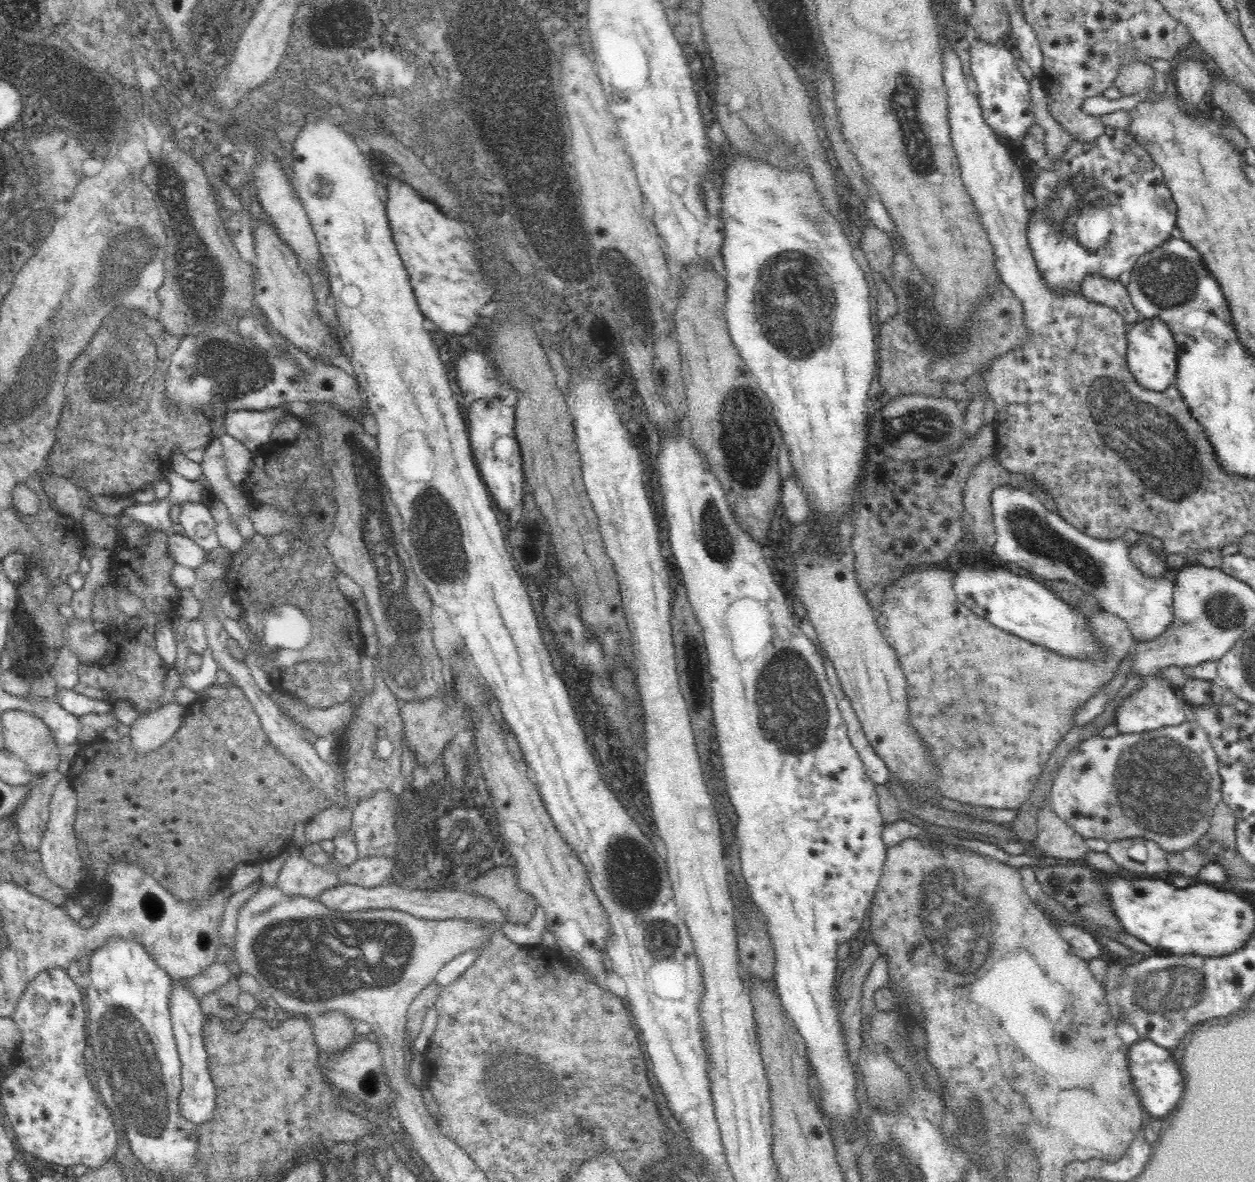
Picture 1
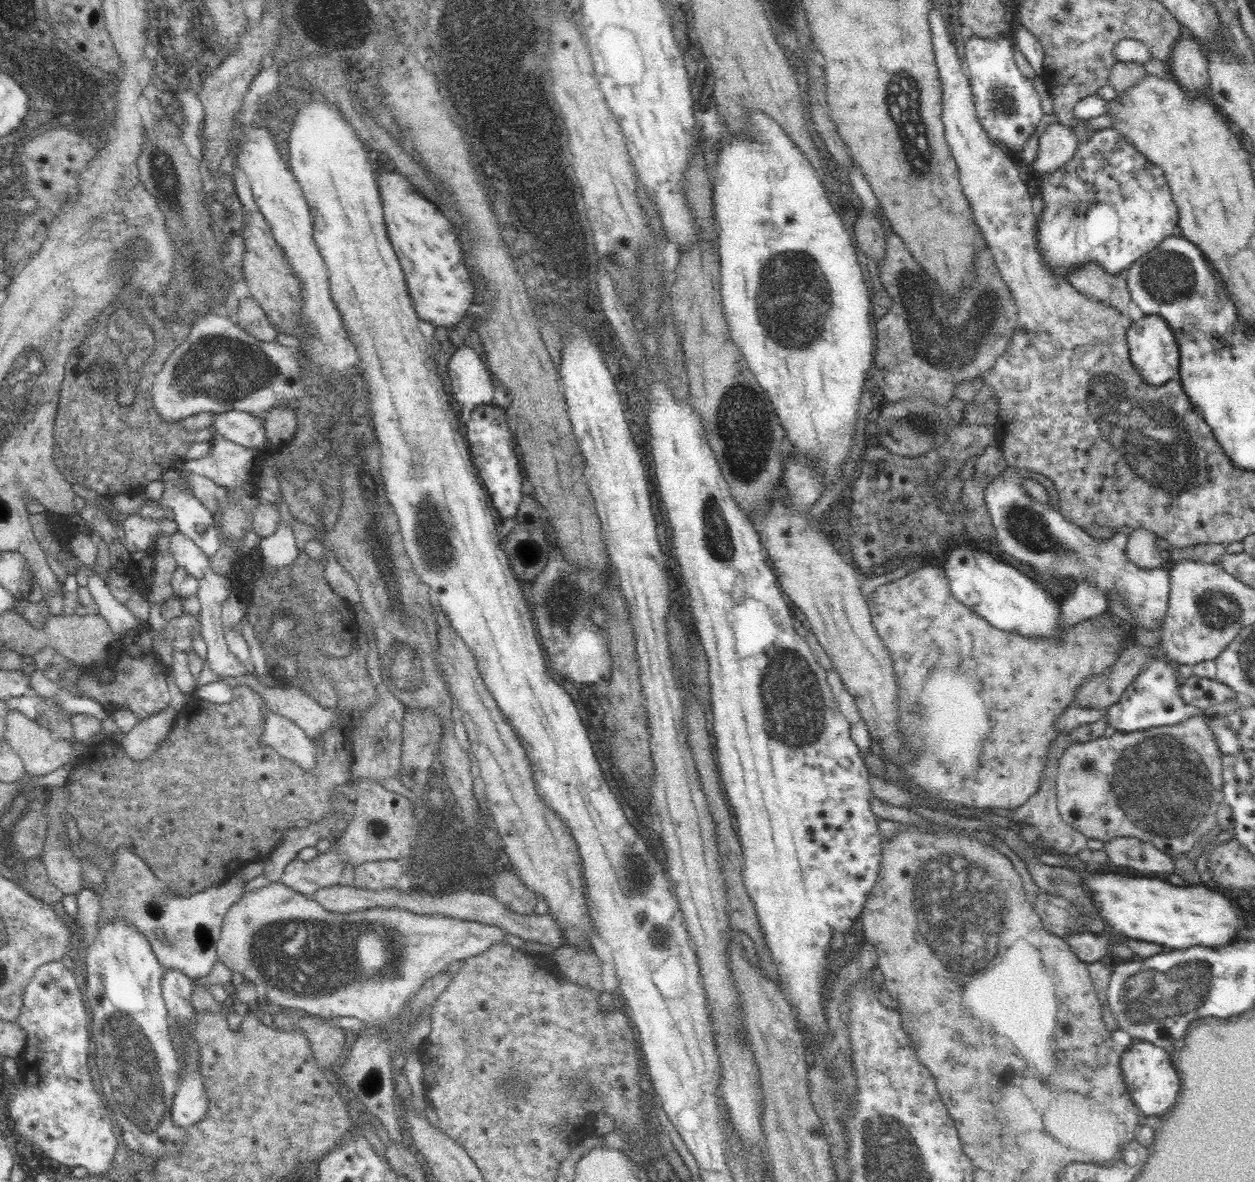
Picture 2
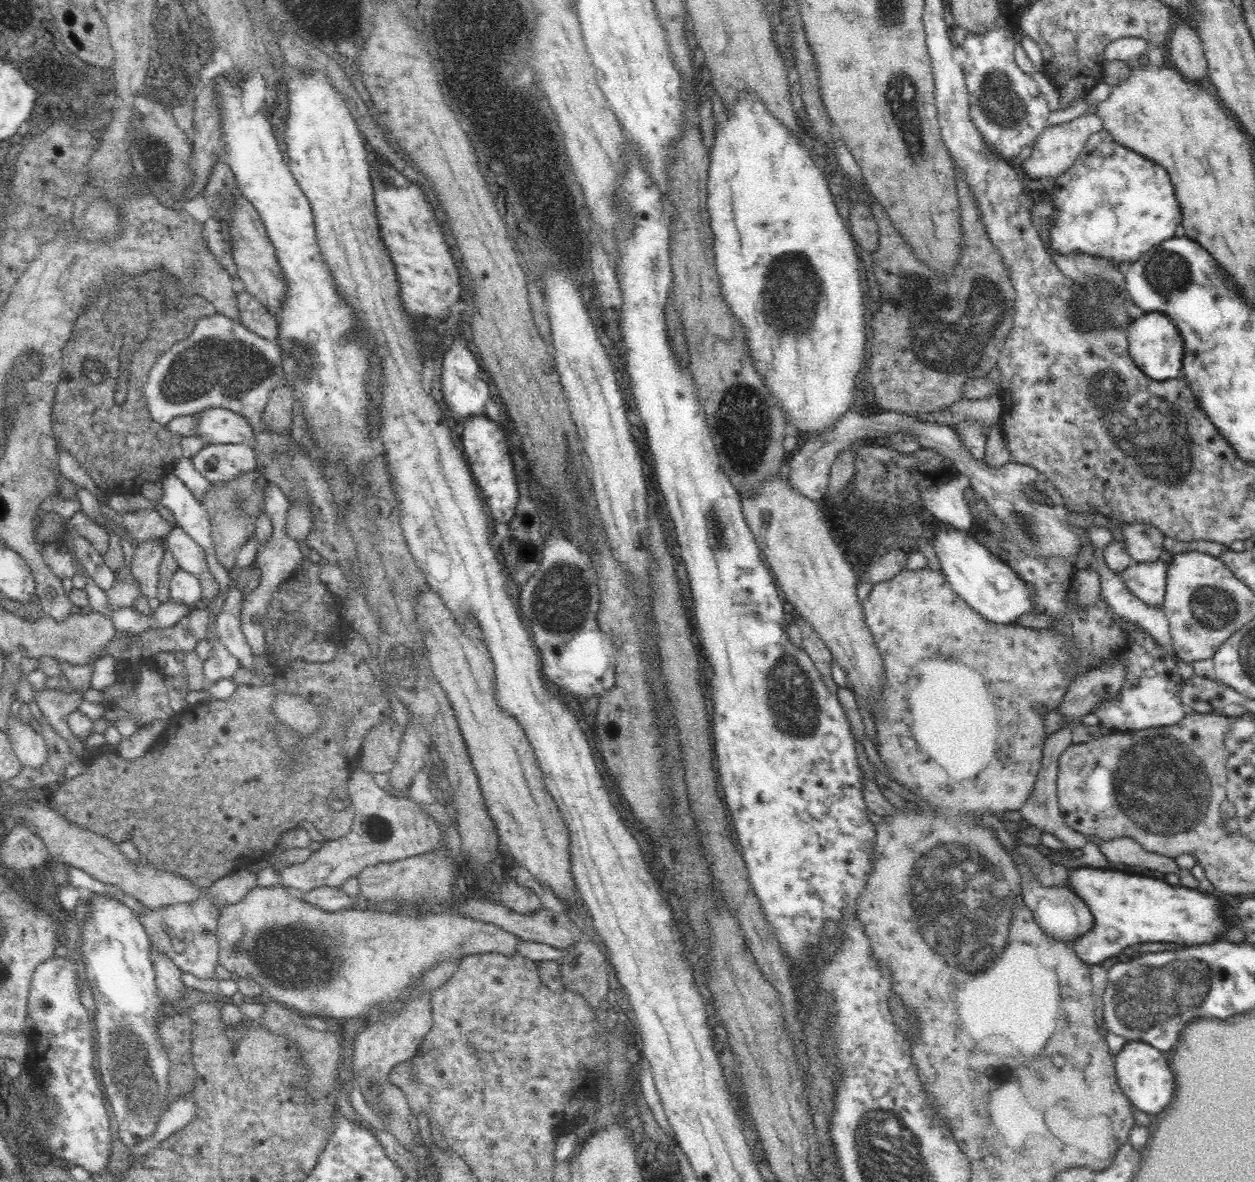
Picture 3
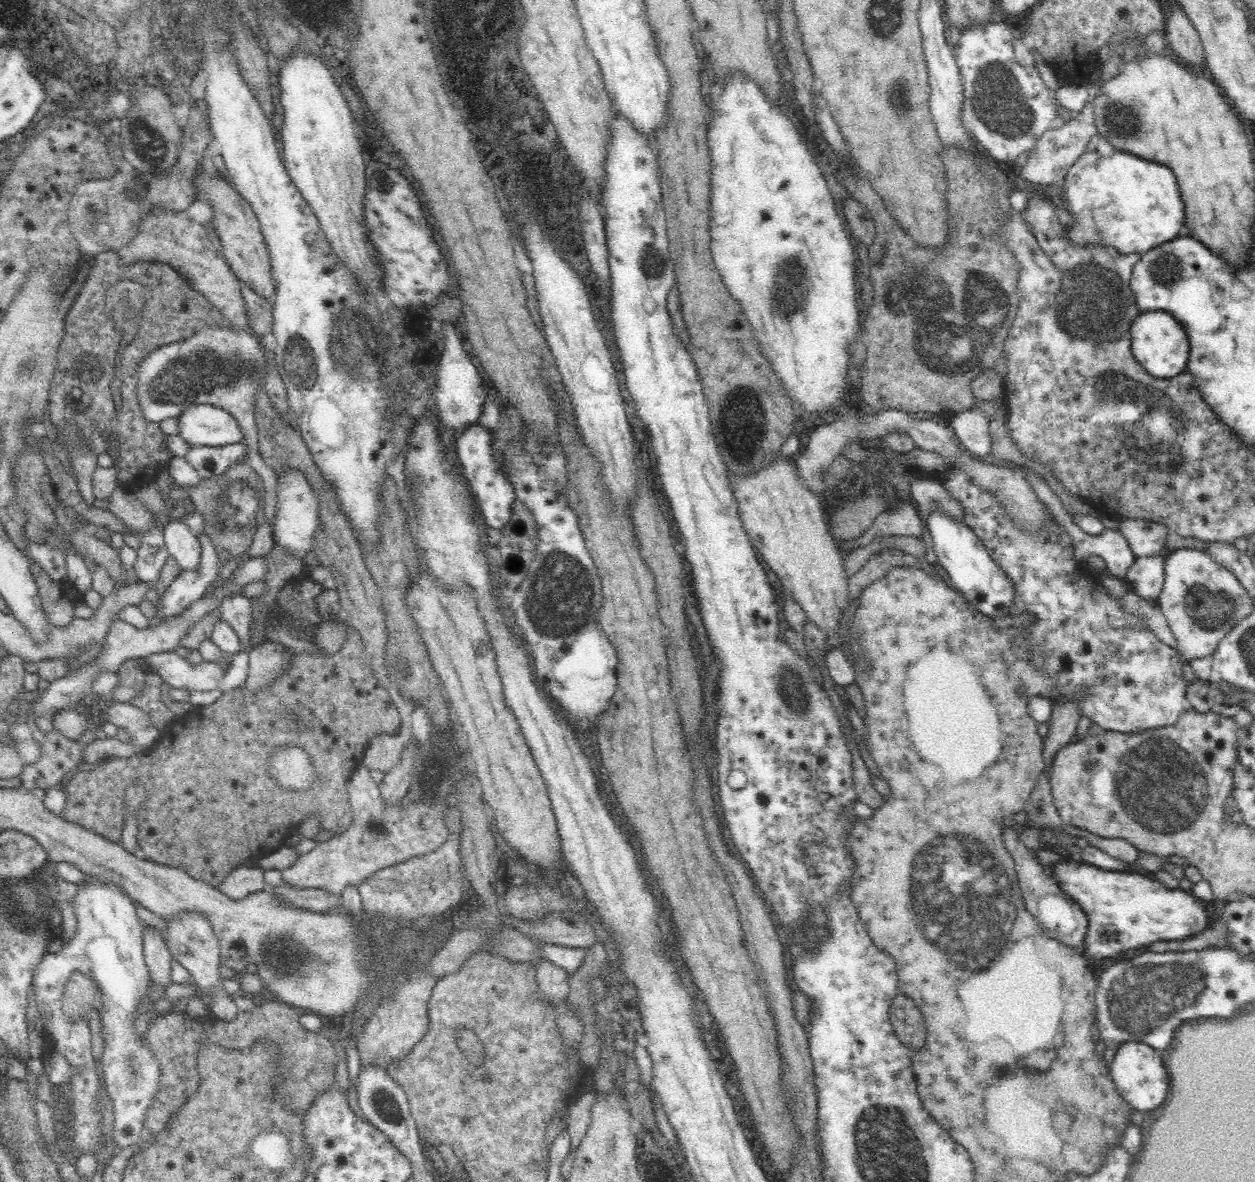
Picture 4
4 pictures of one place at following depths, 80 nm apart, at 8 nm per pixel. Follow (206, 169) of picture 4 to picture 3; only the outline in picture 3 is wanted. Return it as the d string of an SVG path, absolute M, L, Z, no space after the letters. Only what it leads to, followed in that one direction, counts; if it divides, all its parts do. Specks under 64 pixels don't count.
M246 197L233 198L233 211L229 220L230 239L232 239L232 256L236 263L238 280L243 282L248 291L258 302L266 305L270 315L280 320L280 311L287 291L287 284L276 256L276 251L266 233L262 217Z

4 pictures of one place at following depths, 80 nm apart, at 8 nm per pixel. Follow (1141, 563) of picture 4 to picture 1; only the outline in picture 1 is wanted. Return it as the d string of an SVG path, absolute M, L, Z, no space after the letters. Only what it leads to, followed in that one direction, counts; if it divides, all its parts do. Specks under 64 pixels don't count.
M1011 485L997 486L991 492L991 509L996 533L992 556L995 556L998 566L1013 562L1043 579L1060 580L1078 586L1085 594L1092 596L1102 610L1116 614L1127 622L1132 637L1140 643L1155 640L1168 630L1168 626L1172 626L1175 582L1168 580L1166 576L1162 578L1144 576L1131 562L1129 542L1124 537L1114 540L1092 538L1068 523L1059 512L1048 510L1034 494Z

